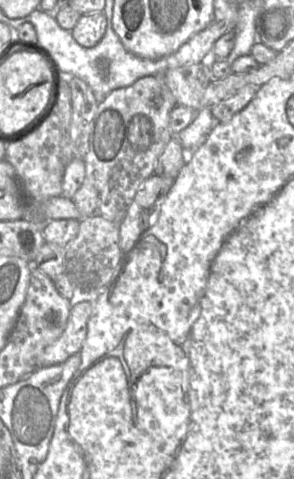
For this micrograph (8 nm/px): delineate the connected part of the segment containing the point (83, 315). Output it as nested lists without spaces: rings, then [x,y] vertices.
[[[87,300],[72,304],[63,333],[38,357],[38,368],[60,364],[80,352],[91,312],[92,305]]]

